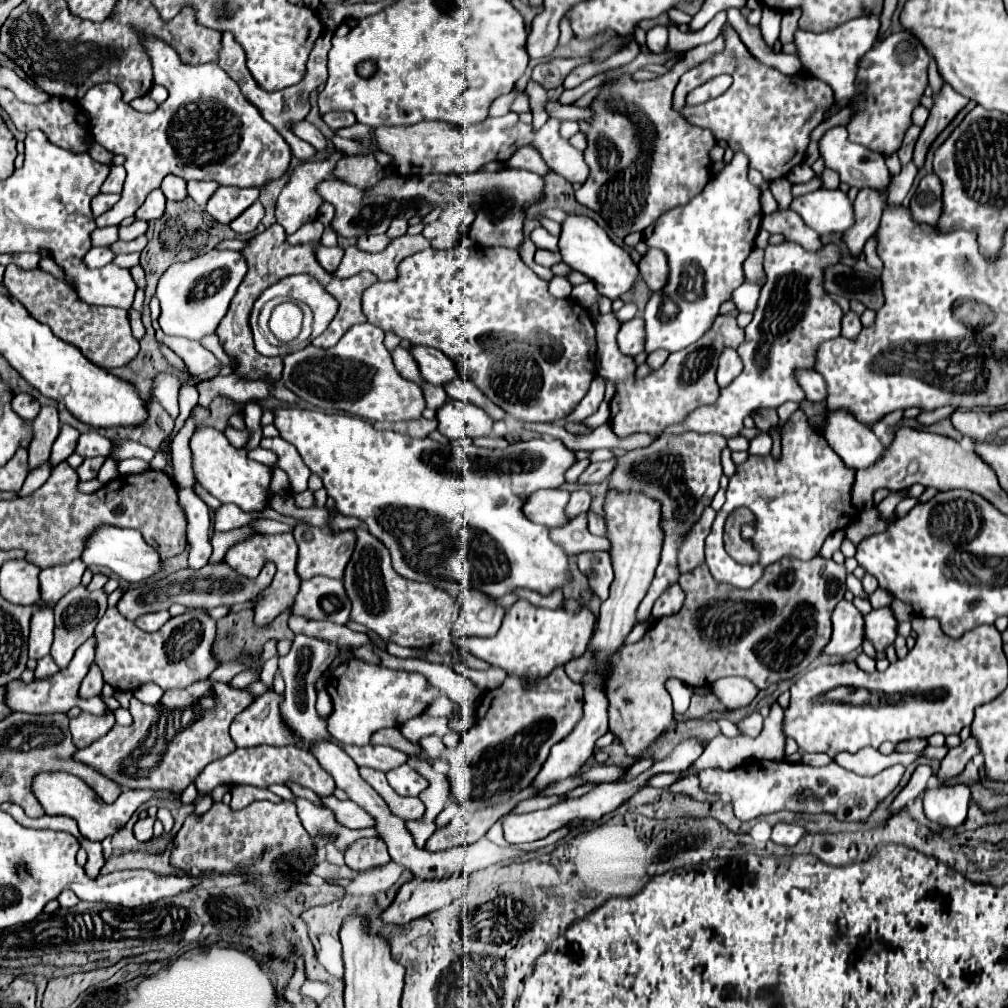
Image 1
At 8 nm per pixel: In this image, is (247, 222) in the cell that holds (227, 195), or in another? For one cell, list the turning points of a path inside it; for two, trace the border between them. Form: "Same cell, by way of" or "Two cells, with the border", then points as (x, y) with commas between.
Two cells, with the border (229, 225), (235, 221), (235, 218), (238, 218), (245, 210), (250, 209), (258, 201)

